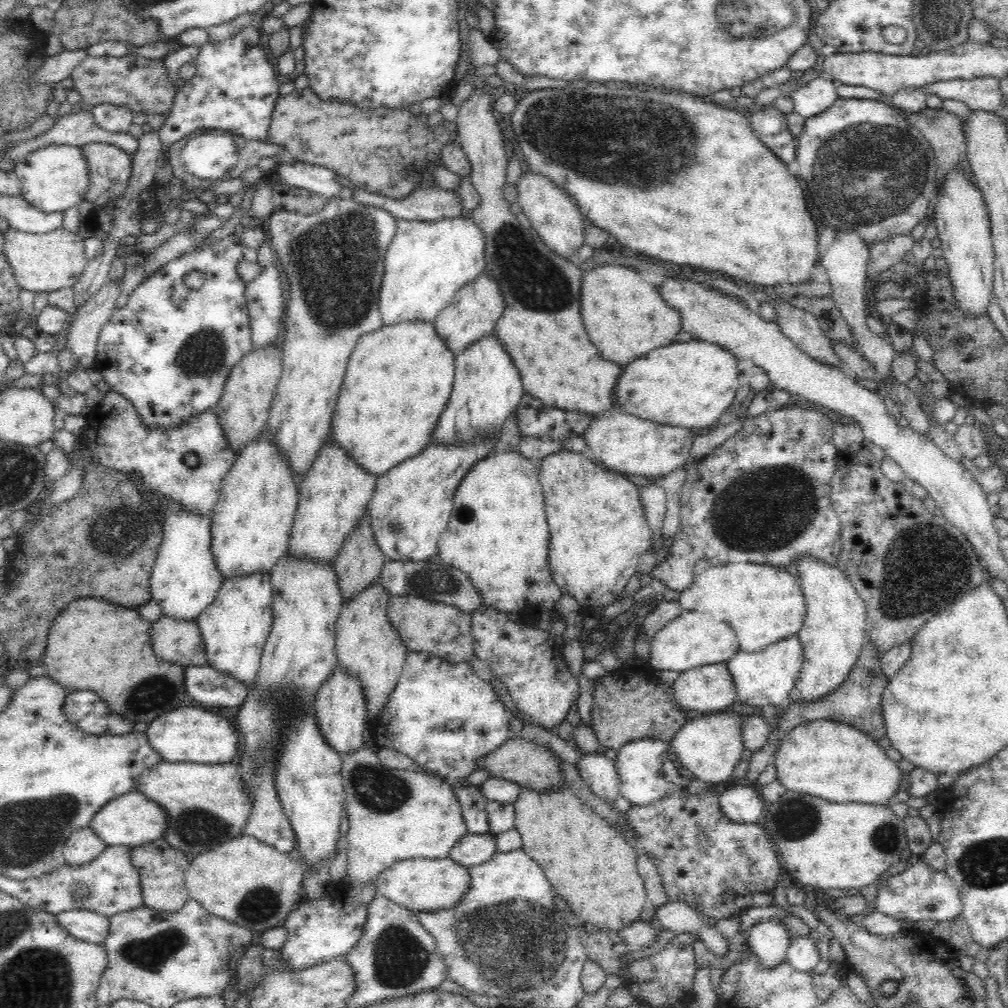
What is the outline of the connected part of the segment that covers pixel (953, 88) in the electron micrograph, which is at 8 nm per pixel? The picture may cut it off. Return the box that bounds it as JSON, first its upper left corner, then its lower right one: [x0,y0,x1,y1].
[914,76,1006,112]

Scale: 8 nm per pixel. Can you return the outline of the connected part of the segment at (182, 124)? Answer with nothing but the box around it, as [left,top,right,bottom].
[159,25,280,148]

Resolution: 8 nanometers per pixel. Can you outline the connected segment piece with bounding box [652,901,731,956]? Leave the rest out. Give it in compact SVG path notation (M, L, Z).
M668 901L656 907L652 922L661 929L672 930L676 934L679 932L692 933L703 941L708 950L720 956L729 950L731 942L718 934L715 927L708 925L705 918L684 902Z

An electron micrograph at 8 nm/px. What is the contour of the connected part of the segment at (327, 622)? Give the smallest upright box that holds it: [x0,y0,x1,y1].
[236,551,343,853]

